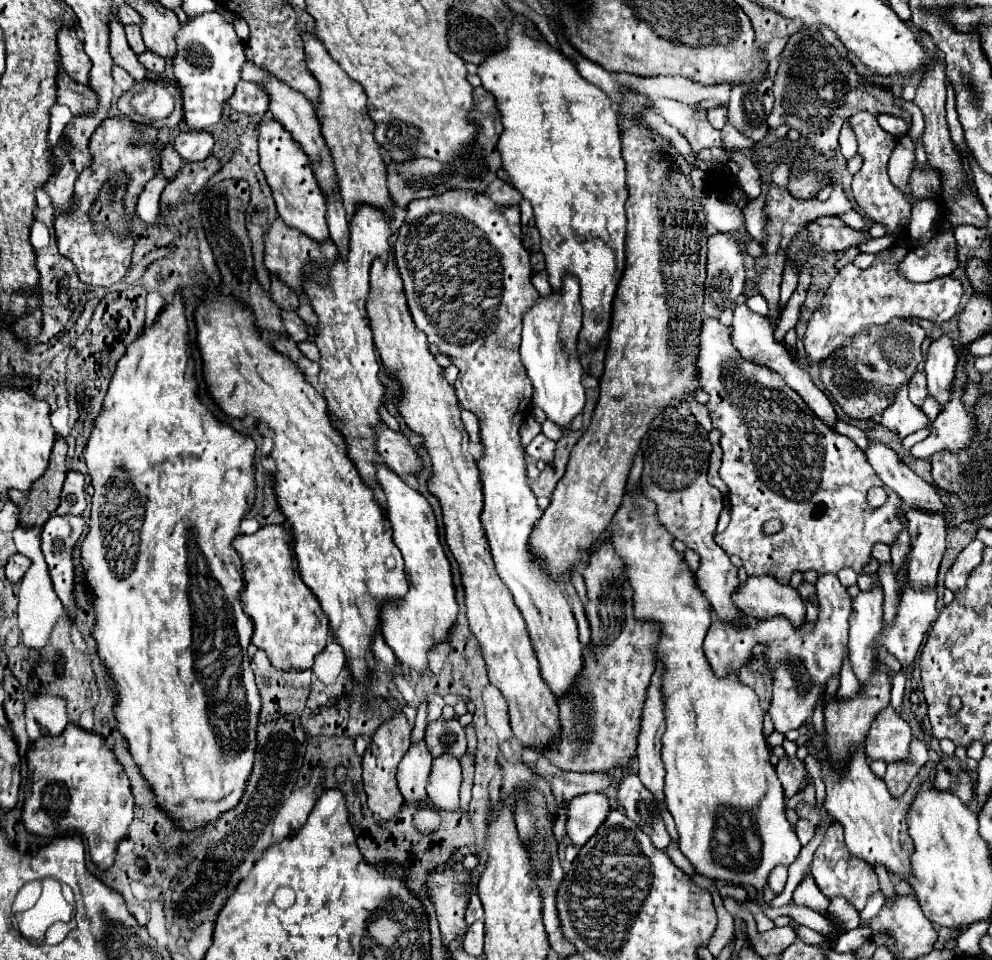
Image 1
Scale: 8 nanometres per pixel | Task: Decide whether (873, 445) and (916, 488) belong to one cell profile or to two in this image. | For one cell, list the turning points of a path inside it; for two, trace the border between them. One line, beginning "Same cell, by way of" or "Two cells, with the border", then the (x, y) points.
Same cell, by way of (907, 484)

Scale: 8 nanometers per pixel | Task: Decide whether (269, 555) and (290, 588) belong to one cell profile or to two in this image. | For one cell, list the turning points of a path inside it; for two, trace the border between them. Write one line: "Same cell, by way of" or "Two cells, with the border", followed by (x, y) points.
Same cell, by way of (278, 562)

